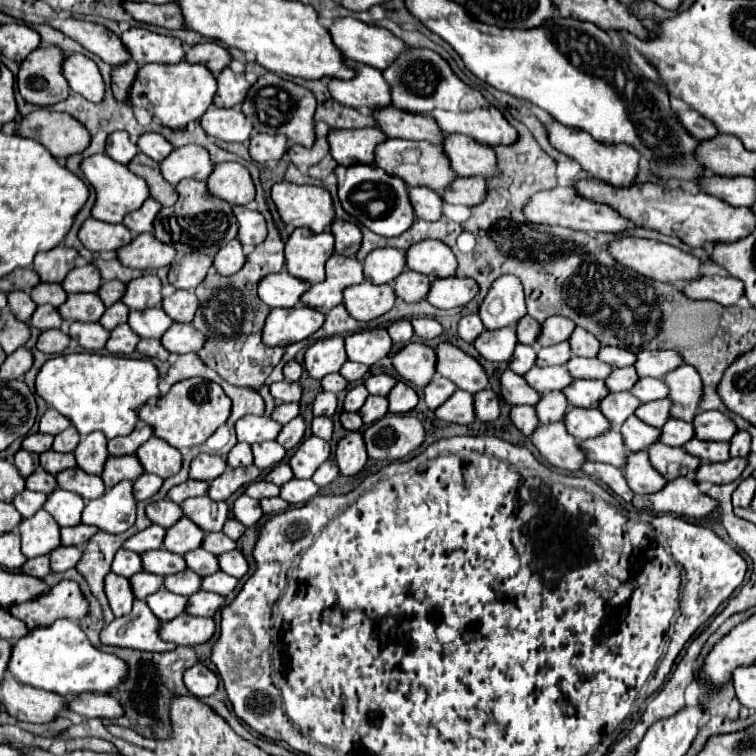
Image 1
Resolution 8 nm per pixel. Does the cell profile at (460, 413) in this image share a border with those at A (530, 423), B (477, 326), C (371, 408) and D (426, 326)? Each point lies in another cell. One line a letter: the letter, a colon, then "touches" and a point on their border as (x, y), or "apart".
A: apart
B: apart
C: apart
D: apart

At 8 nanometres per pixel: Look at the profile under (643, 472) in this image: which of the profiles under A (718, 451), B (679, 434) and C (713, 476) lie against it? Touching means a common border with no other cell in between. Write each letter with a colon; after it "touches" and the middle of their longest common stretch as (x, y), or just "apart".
A: apart
B: apart
C: apart

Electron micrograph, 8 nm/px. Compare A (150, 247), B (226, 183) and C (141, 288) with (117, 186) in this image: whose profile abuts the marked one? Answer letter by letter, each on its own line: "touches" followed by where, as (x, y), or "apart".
A: apart
B: apart
C: apart

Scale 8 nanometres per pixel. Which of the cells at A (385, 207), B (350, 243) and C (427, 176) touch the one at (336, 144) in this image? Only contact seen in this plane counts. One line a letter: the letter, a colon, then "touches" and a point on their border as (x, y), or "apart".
A: touches (356, 164)
B: apart
C: touches (375, 149)

